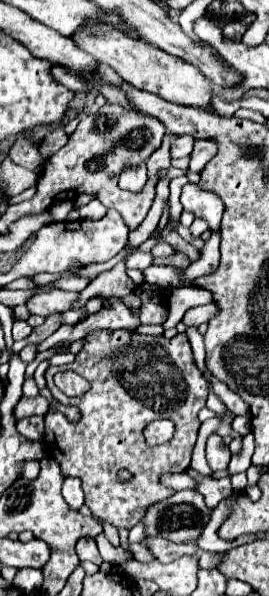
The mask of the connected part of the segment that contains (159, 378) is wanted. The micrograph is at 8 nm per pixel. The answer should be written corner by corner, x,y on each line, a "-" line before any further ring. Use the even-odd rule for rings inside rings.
94,331
86,337
84,349
76,355
76,361
70,365
52,367
46,371
46,383
52,391
54,401
62,405
76,405
82,411
82,421
68,423
64,415
60,415
56,409
50,407
46,413
46,433
44,433
44,445
46,451
56,463
60,463
64,477
78,477
82,481
82,489
86,493
86,505
94,513
94,517
110,521
118,529
132,529
144,515
146,509
154,503
166,501
172,497
174,489
168,489
160,483
160,477
164,473
184,473
190,467
190,455
192,447
196,443
198,435
198,411
206,405
208,395
208,383
202,377
200,369
194,365
192,349
188,343
188,337
178,333
172,339
164,337
140,337
134,331
-
72,369
74,373
86,377
90,381
90,391
82,397
68,397
54,385
54,375
58,371
-
156,419
170,419
174,421
174,437
168,443
150,447
144,439
144,429
148,423
-
126,469
132,473
130,483
122,483
118,473

